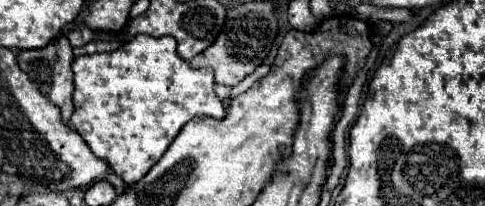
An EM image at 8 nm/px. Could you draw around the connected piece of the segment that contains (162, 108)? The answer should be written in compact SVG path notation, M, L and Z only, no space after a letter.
M137 35L133 41L125 43L113 53L93 53L81 55L73 61L75 91L73 103L75 113L71 117L71 127L87 141L91 151L109 163L111 171L119 175L127 185L137 183L145 173L161 159L181 127L193 117L213 117L223 119L225 107L213 91L213 71L211 69L191 69L175 51L173 37L151 37Z

